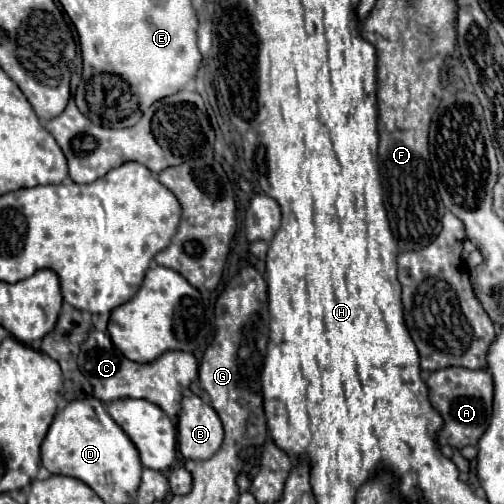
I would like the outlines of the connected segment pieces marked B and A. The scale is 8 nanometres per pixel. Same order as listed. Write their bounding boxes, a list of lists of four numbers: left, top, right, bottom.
[[179,395,223,459],[427,369,493,449]]

